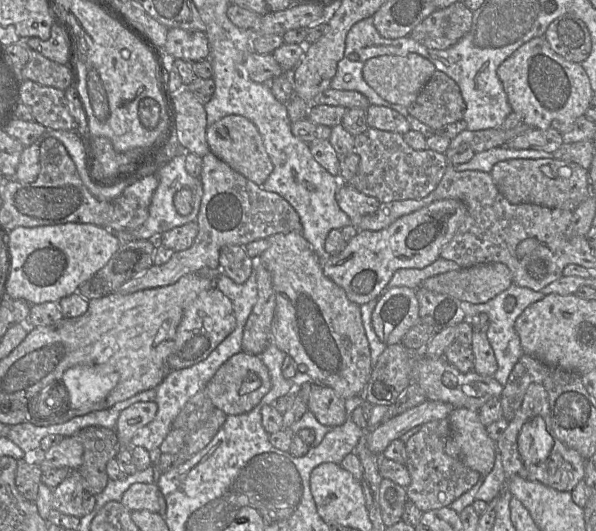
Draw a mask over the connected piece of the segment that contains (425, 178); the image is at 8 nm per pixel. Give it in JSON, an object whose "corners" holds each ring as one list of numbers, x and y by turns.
{"corners":[[368,127,366,131,354,136,354,152,360,158,356,175,345,184,357,191,378,199,381,203,421,199,429,195,441,181,447,166,447,158,444,153,430,149,414,150,404,140,403,135,396,132,383,131]]}

